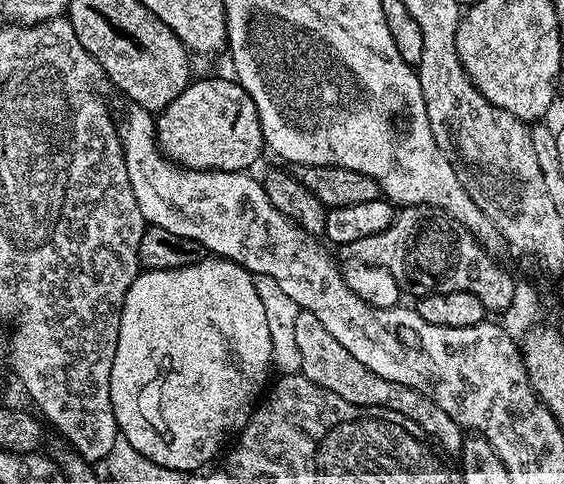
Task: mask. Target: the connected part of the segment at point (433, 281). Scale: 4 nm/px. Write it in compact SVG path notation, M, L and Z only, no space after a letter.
M425 204L401 207L393 215L390 226L386 230L378 234L370 234L370 238L358 238L358 242L345 244L342 252L344 252L345 261L378 266L394 274L394 278L405 293L417 291L416 293L427 294L466 290L466 294L475 294L479 298L484 309L489 313L496 312L496 314L503 314L514 298L517 281L496 261L497 257L488 249L483 248L474 238L474 234L466 230L466 226L462 226L454 218L450 218L436 208L427 208Z

